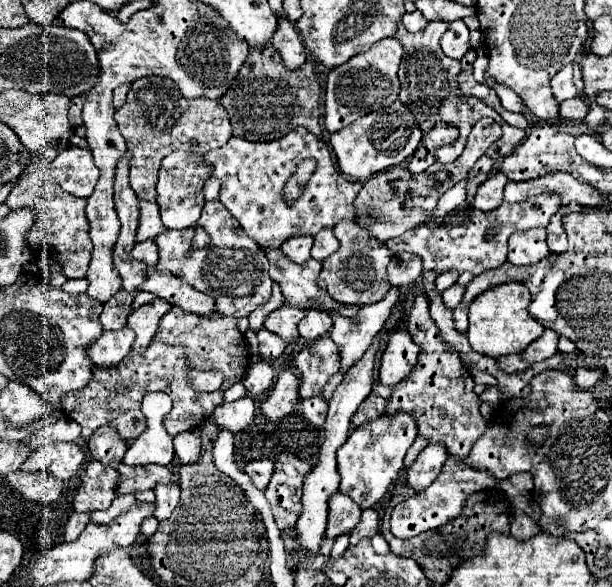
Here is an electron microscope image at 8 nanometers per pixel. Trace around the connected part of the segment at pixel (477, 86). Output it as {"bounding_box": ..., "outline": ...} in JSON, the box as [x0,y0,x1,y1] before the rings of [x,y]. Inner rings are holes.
{"bounding_box":[457,48,505,112],"outline":[[[471,48],[463,58],[461,58],[461,72],[459,72],[459,76],[457,76],[457,90],[459,90],[459,94],[461,96],[475,96],[475,98],[479,98],[479,100],[483,100],[487,106],[491,106],[493,110],[497,110],[497,112],[505,112],[503,110],[503,106],[501,106],[501,102],[497,100],[497,94],[493,92],[493,88],[489,88],[489,86],[485,86],[485,84],[481,84],[481,82],[477,82],[475,78],[473,78],[473,60],[475,60],[475,50]]]}

